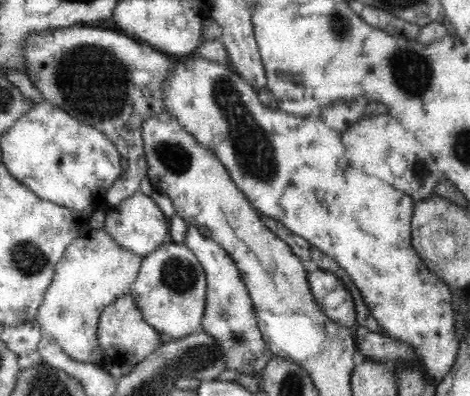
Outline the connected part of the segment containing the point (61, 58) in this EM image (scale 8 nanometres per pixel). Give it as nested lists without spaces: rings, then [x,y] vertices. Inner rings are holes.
[[[85,24],[30,34],[24,48],[25,73],[41,93],[42,101],[53,103],[62,108],[62,111],[76,117],[78,121],[102,131],[120,152],[120,156],[128,162],[128,169],[115,181],[115,185],[106,195],[106,207],[113,208],[134,193],[140,192],[141,179],[148,176],[142,125],[151,115],[158,115],[165,110],[164,85],[170,73],[174,71],[175,59],[117,29]]]

